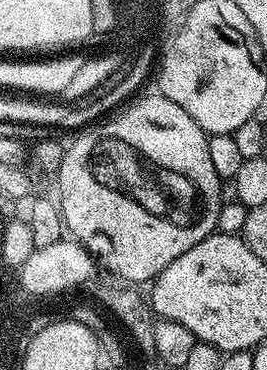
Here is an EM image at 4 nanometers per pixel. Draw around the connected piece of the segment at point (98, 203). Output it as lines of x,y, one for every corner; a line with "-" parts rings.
159,92
152,93
146,98
139,99
138,102
130,101
128,105
118,109
112,116
82,129
77,134
78,138
73,143
71,141
68,143
61,169
55,175
57,190
61,193
59,205
61,214
65,218
66,231
90,254
99,259
100,263
102,260
107,269
114,270
119,277
126,278
129,282
145,282
145,284
152,283
157,274
163,272
163,268
167,268
167,264
171,264
171,260
179,260
179,256
183,256
183,252
187,252
187,248
195,248
195,244
199,244
199,240
203,240
208,234
217,230
219,212
223,205
223,197
221,198
223,180
211,164
211,155
207,152
209,140
205,131
199,128
199,124
195,124
195,120
191,120
191,116
187,112
183,112
183,108
179,108
179,104
167,100

